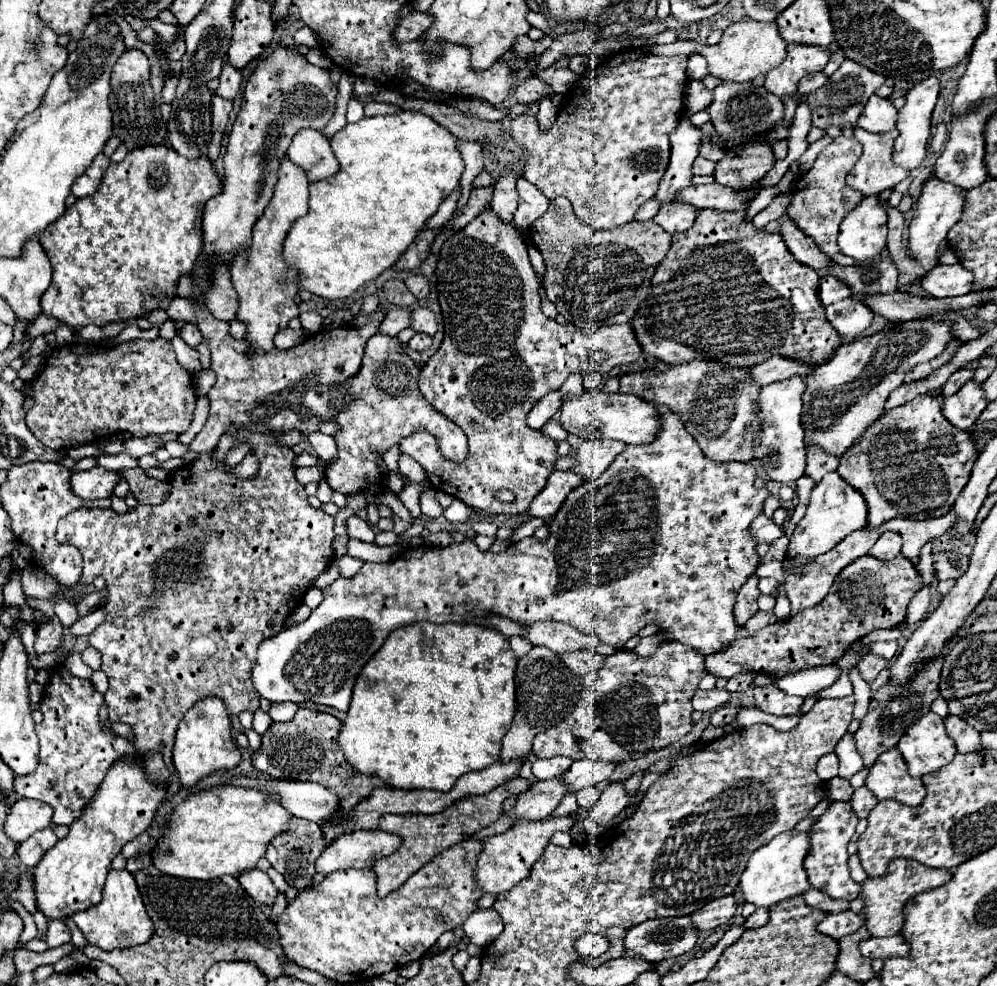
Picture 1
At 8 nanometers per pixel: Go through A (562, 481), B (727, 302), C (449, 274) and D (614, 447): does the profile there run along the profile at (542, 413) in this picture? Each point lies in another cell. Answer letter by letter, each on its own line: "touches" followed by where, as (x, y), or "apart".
A: apart
B: apart
C: touches (532, 407)
D: apart

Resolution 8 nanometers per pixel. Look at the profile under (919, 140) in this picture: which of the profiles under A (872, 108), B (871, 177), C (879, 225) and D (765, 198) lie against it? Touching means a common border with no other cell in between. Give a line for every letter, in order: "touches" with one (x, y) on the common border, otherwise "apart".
A: touches (896, 118)
B: touches (892, 152)
C: apart
D: apart

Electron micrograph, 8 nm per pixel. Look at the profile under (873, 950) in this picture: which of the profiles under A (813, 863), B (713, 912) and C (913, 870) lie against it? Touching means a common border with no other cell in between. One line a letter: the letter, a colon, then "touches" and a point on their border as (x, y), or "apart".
A: apart
B: apart
C: touches (884, 936)

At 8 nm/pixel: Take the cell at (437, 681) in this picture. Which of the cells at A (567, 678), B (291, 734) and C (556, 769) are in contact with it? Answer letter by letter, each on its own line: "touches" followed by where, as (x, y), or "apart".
A: touches (514, 712)
B: touches (350, 764)
C: apart

